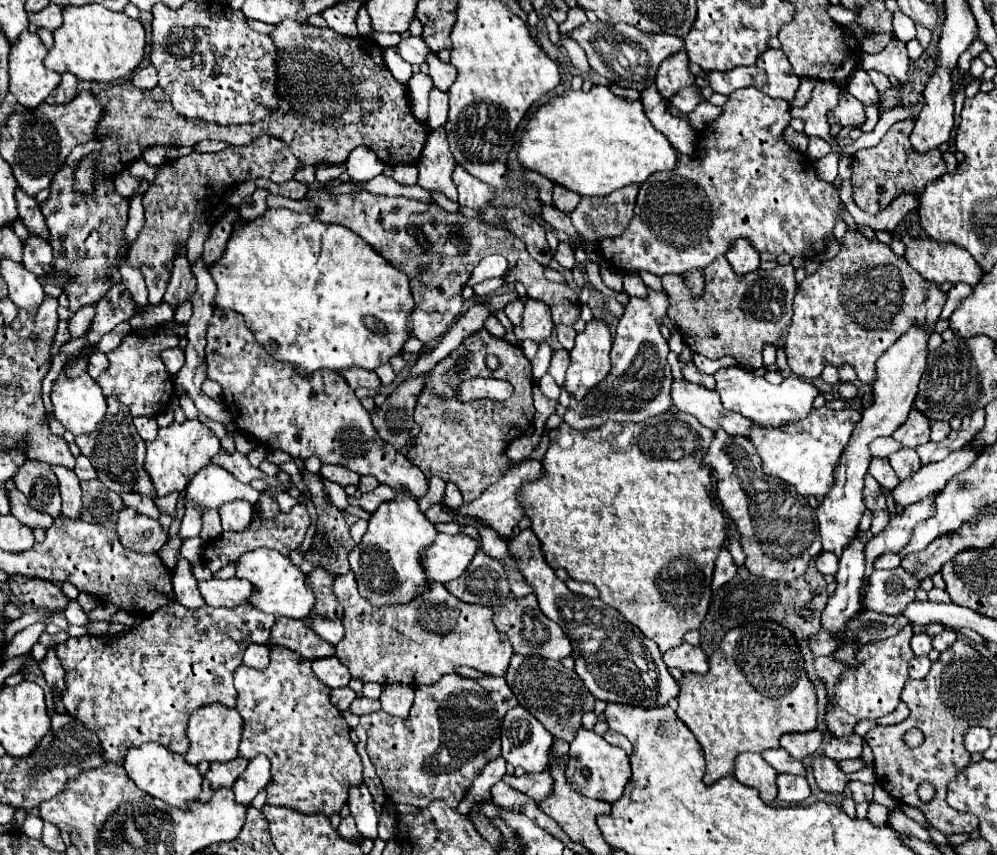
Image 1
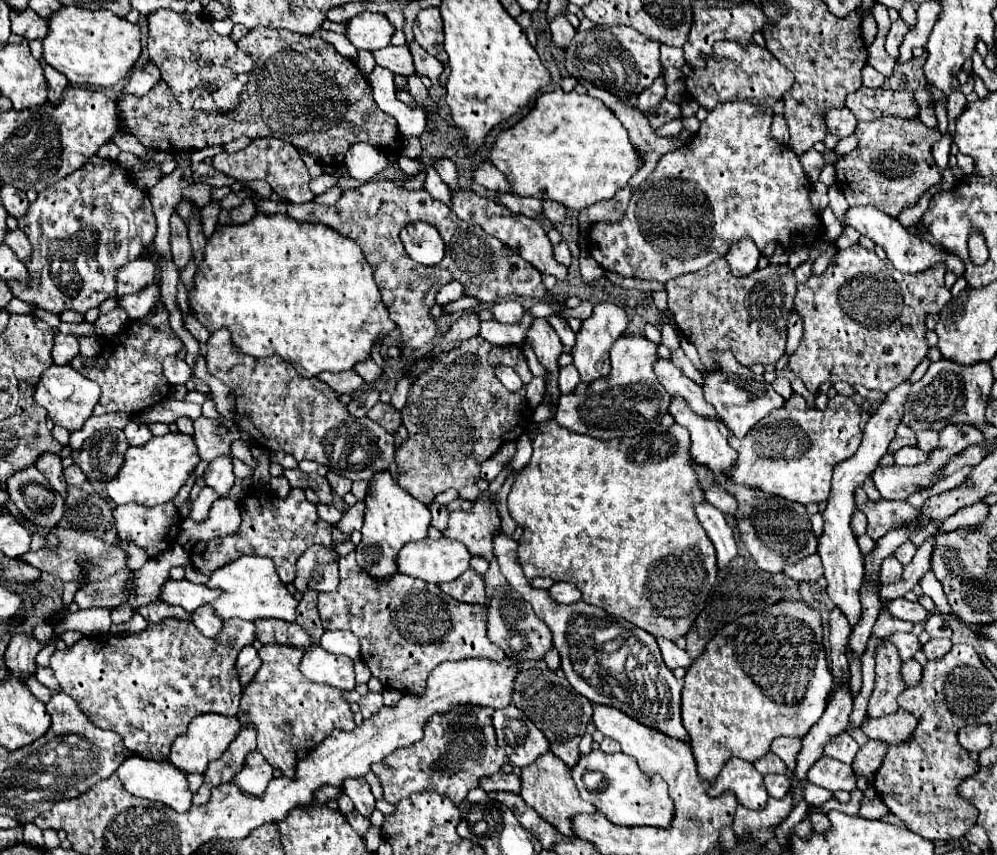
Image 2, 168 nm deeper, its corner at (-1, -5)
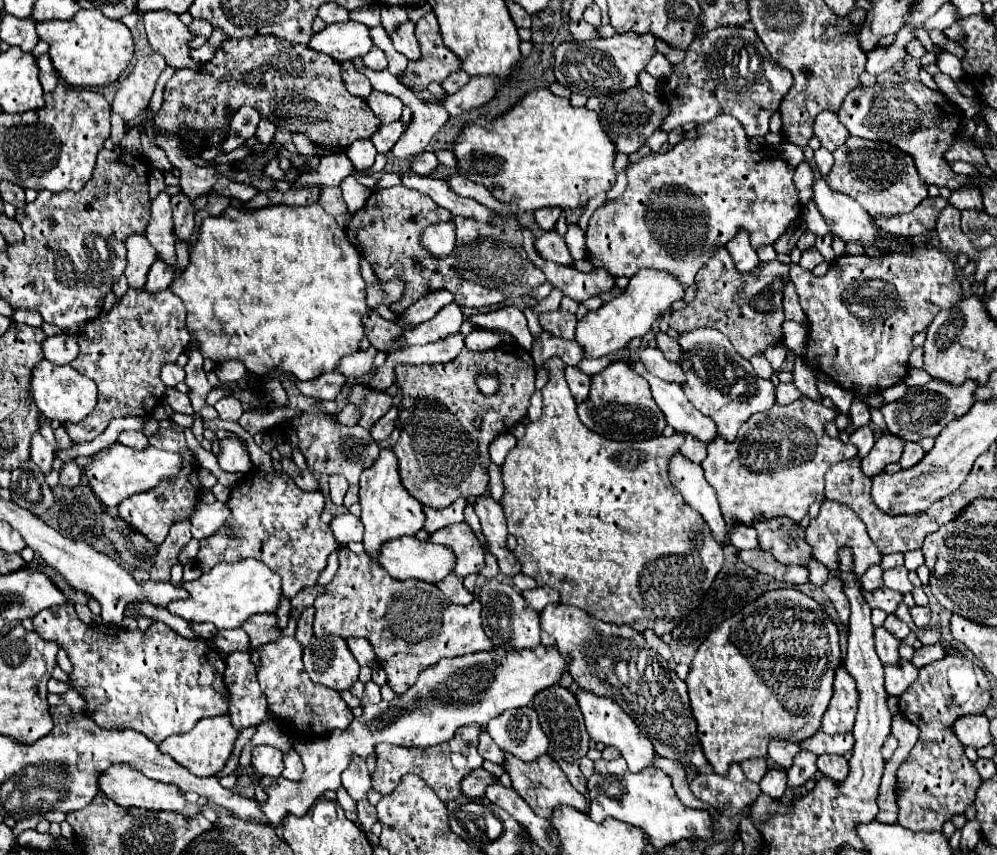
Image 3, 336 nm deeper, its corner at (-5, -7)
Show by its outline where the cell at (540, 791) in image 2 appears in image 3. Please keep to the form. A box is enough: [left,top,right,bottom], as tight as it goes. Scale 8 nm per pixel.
[504,752,588,820]

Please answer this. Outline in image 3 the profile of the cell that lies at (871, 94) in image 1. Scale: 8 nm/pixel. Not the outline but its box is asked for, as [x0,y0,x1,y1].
[838,82,980,190]

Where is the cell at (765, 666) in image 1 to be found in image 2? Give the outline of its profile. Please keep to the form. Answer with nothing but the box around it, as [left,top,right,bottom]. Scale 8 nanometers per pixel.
[682,598,832,782]

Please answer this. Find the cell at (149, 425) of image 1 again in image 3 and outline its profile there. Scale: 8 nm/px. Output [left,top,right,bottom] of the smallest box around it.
[118,430,148,450]

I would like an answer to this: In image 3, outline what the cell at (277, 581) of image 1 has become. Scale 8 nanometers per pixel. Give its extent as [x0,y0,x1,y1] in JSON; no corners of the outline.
[168,558,282,628]

